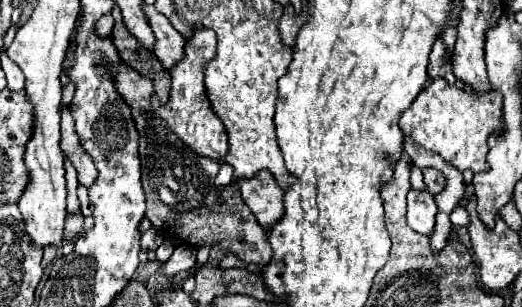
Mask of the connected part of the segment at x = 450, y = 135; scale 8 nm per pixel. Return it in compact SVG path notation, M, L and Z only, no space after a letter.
M435 78L431 86L427 86L409 110L399 118L399 126L403 134L411 136L419 146L443 156L445 162L455 166L459 172L471 170L473 174L489 168L487 152L489 152L489 136L503 132L503 96L499 90L491 90L489 94L465 94L465 90L449 86L443 78Z

